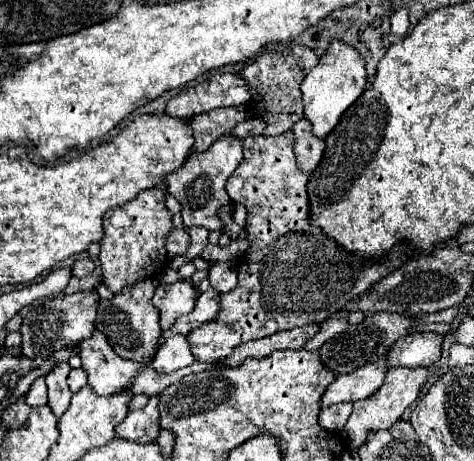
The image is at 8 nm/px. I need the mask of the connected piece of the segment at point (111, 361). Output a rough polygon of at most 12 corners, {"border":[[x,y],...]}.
{"border":[[99,330],[79,342],[89,386],[101,396],[123,390],[161,394],[191,372],[219,362],[159,374],[123,360]]}

